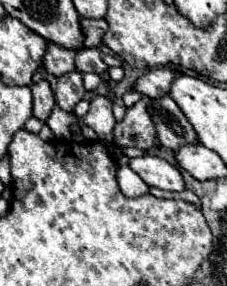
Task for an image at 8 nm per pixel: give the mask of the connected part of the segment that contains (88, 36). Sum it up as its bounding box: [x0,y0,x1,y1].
[81,18,107,48]

